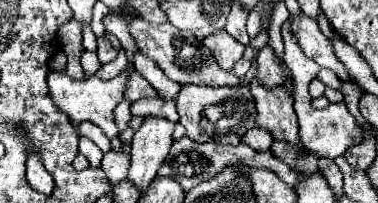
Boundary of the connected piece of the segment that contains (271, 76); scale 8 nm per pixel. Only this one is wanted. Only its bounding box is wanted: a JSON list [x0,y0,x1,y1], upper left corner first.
[254,47,284,87]

